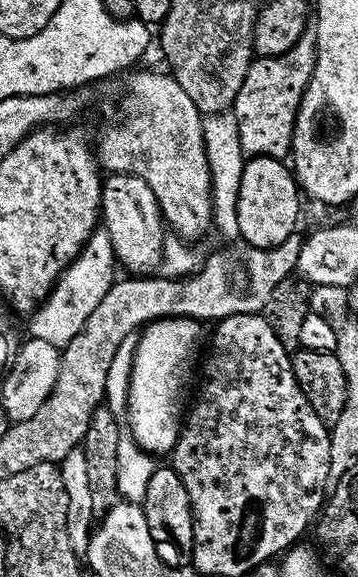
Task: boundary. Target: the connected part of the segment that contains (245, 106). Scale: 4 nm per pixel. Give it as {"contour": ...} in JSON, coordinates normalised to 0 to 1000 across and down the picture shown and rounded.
{"contour":[[[869,40],[810,92],[796,92],[791,99],[709,104],[651,191],[668,210],[670,250],[693,274],[791,279],[816,267],[830,192],[874,139],[885,102],[888,50],[883,42]]]}

